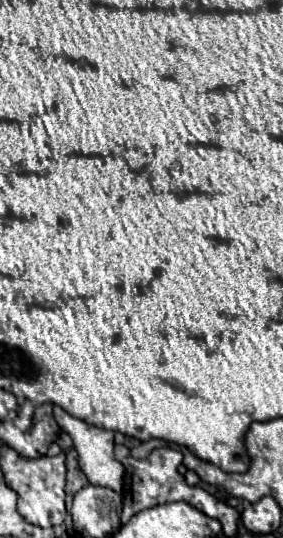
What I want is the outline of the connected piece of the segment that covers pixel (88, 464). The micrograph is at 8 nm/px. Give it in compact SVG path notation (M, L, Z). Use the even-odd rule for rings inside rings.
M55 407L53 413L55 413L55 421L59 423L59 427L73 439L73 445L75 445L75 449L79 453L81 471L87 475L89 483L91 485L109 487L109 489L113 489L113 491L119 493L121 487L123 487L123 473L125 473L125 469L123 469L123 465L113 455L113 431L87 425L85 421L67 415L61 407Z

